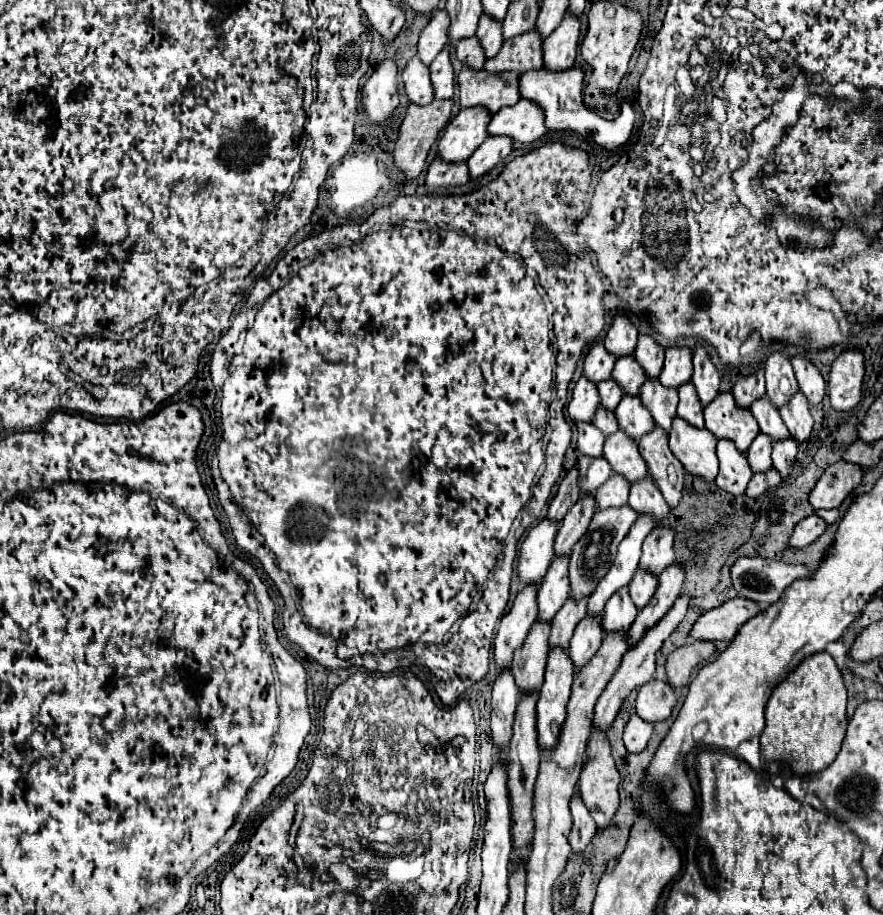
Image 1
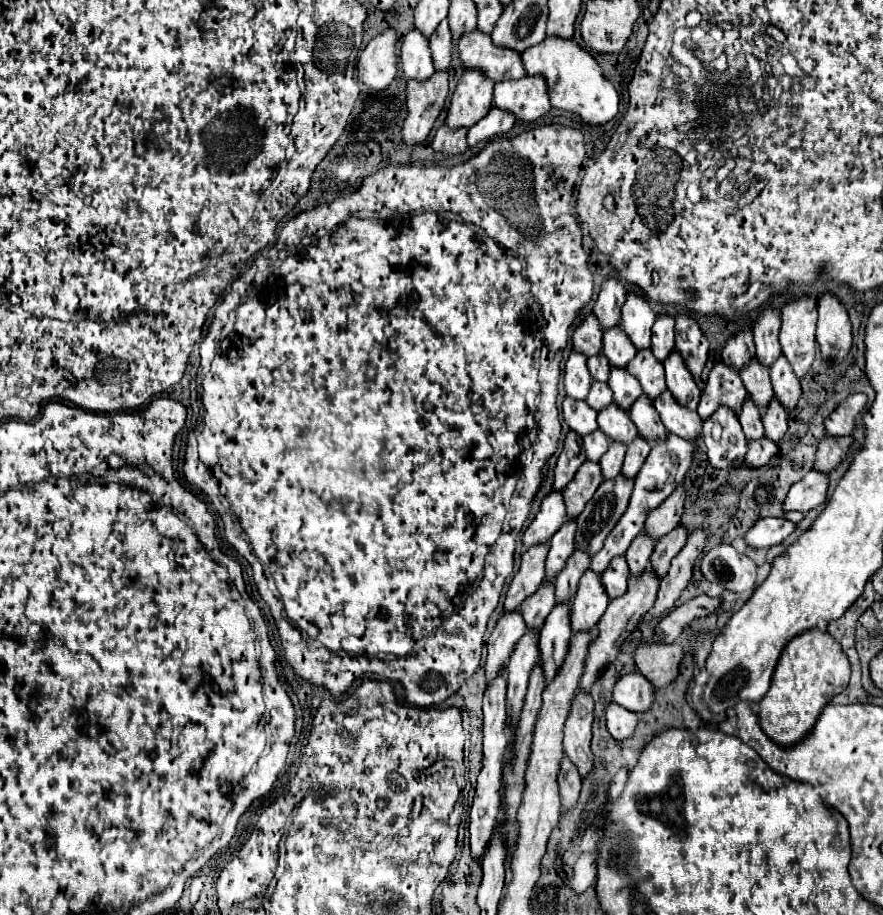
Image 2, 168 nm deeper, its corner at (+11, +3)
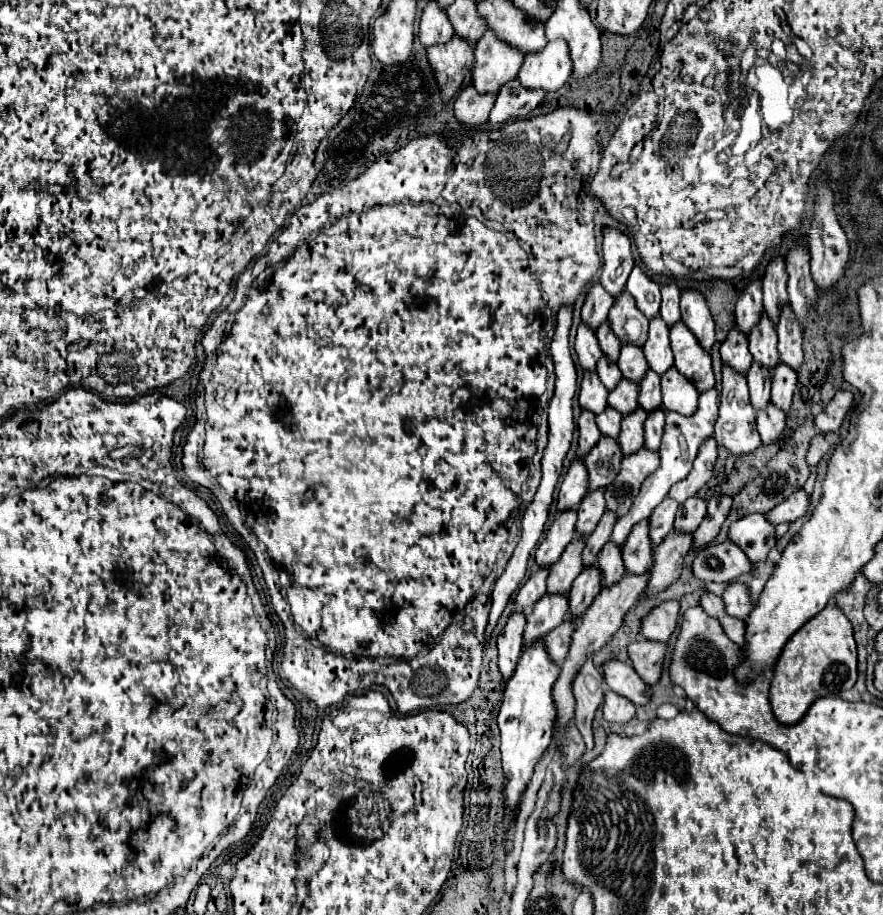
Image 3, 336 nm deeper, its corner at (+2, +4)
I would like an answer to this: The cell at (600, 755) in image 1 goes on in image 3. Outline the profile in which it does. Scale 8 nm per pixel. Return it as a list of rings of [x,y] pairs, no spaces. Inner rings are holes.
[[[591,658],[581,666],[581,670],[573,680],[573,696],[575,696],[575,724],[583,734],[587,748],[591,750],[593,748],[591,720],[595,716],[595,710],[603,702],[603,676],[593,666]]]

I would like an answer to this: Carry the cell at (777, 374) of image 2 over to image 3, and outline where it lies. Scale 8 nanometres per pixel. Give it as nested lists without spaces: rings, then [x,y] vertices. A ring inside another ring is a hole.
[[[791,304],[783,306],[783,310],[779,314],[777,334],[779,334],[779,356],[781,356],[781,360],[797,370],[803,362],[803,350],[801,350],[803,330],[799,326],[799,320],[793,314]]]

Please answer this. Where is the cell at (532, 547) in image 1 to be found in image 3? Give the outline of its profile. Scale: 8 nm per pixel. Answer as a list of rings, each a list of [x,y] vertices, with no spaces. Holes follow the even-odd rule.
[[[573,458],[563,478],[563,484],[559,488],[559,510],[565,510],[567,506],[577,506],[587,494],[587,482],[589,482],[589,476],[587,476],[585,460]]]

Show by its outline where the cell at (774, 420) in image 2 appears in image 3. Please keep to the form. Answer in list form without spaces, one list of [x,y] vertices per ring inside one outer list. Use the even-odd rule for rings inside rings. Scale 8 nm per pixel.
[[[779,362],[775,366],[775,370],[771,370],[771,374],[773,374],[771,402],[775,402],[775,406],[779,406],[783,412],[789,412],[793,390],[797,384],[797,374],[791,366],[787,366],[783,362]]]

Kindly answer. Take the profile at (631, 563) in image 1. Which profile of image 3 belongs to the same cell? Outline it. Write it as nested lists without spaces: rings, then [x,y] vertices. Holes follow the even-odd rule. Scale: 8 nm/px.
[[[709,388],[705,392],[699,394],[699,406],[695,410],[695,414],[691,416],[683,416],[679,412],[667,412],[667,422],[665,422],[665,434],[663,434],[663,440],[661,440],[661,448],[659,448],[659,454],[661,454],[661,466],[641,484],[641,490],[631,506],[631,510],[621,516],[613,528],[613,534],[611,534],[611,542],[615,544],[623,544],[627,540],[627,534],[631,532],[631,526],[643,518],[649,518],[651,516],[651,510],[655,510],[655,506],[669,494],[671,486],[679,480],[683,480],[689,472],[691,472],[691,466],[693,466],[693,460],[695,460],[695,454],[699,452],[699,446],[703,444],[705,438],[711,436],[713,432],[713,426],[715,426],[715,420],[717,420],[717,410],[719,410],[719,400],[717,400],[717,390],[715,388]]]

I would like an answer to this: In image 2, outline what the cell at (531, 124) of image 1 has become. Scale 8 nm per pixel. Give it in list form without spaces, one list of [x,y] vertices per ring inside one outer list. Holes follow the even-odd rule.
[[[522,77],[518,81],[502,81],[494,85],[494,107],[510,111],[516,121],[532,123],[548,113],[546,83],[542,79]]]

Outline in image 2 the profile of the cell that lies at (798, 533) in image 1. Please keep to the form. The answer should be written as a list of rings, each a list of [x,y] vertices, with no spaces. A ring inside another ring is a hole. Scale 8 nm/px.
[[[766,517],[766,519],[760,519],[748,533],[746,533],[746,543],[752,545],[752,547],[758,547],[758,549],[770,549],[772,545],[778,545],[782,543],[790,533],[796,531],[796,523],[780,517],[780,519],[774,519],[774,517]]]

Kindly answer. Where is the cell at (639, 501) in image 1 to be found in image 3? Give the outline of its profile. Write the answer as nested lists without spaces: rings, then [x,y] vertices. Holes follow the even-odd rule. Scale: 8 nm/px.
[[[657,408],[647,416],[647,422],[645,422],[645,448],[659,450],[663,426],[665,426],[665,410]]]

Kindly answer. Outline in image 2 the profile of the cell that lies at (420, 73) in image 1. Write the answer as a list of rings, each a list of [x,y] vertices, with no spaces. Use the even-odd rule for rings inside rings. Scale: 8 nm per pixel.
[[[410,31],[402,39],[402,49],[400,49],[400,67],[402,75],[406,79],[414,81],[426,81],[434,75],[434,65],[430,59],[430,47],[428,39],[420,35],[420,31]]]

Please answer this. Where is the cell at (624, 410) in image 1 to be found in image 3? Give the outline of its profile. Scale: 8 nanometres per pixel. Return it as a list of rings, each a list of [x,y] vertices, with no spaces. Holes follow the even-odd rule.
[[[623,344],[621,346],[621,356],[619,356],[617,364],[623,372],[623,378],[633,380],[633,382],[641,382],[643,374],[649,368],[645,354],[643,354],[643,348],[639,348],[635,344]]]

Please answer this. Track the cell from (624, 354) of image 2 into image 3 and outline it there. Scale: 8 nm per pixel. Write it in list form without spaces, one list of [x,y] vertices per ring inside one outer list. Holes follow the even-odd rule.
[[[627,290],[615,296],[615,304],[609,310],[609,320],[611,328],[615,330],[623,344],[635,342],[637,346],[643,346],[643,342],[647,340],[649,320],[645,318],[645,314],[641,314],[641,310],[637,308],[631,294],[627,294]]]

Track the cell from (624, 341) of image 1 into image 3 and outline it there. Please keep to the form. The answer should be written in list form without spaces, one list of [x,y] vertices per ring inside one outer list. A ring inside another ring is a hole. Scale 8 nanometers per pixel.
[[[617,228],[603,230],[603,270],[601,270],[601,284],[607,288],[609,294],[617,296],[625,290],[625,282],[629,278],[633,262],[631,252],[631,238]]]

